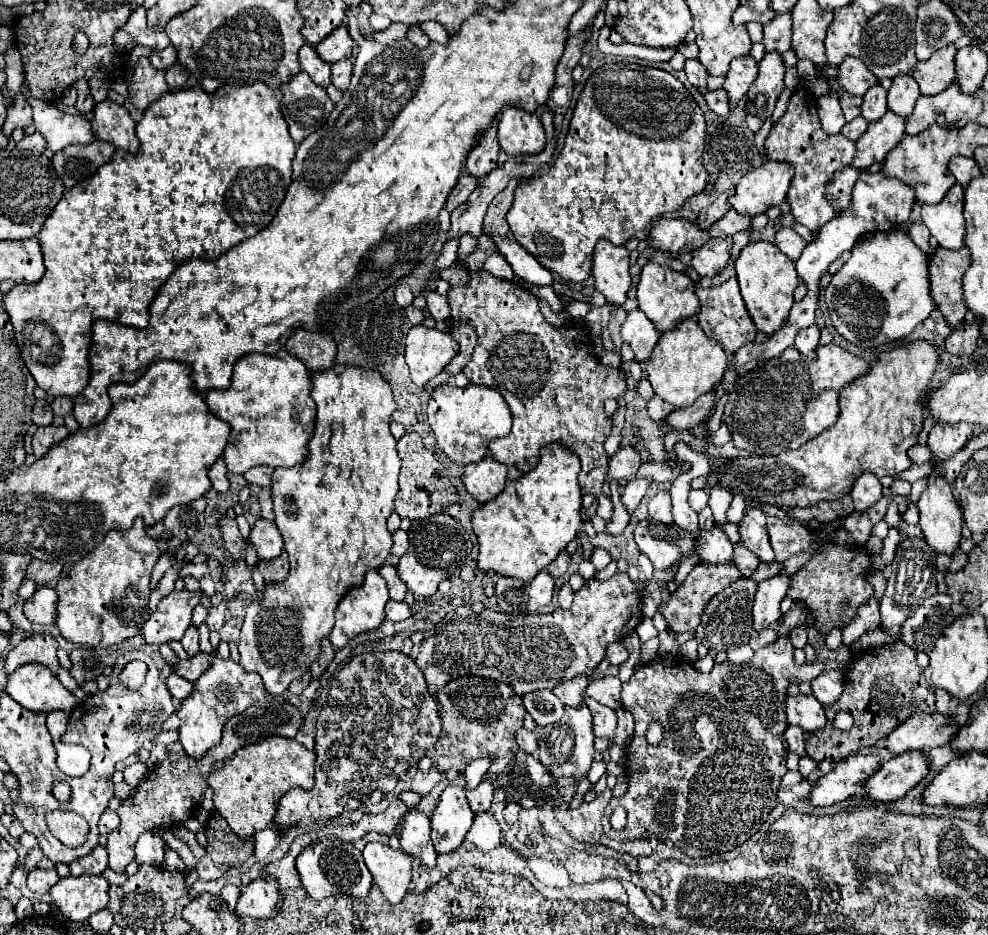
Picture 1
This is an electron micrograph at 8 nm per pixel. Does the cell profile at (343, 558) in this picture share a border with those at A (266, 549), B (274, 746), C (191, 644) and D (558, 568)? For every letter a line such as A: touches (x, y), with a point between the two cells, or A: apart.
A: touches (280, 534)
B: apart
C: apart
D: apart

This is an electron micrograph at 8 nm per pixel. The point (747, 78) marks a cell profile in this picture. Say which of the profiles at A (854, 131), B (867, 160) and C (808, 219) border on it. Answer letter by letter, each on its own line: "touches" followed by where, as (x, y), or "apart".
A: apart
B: apart
C: apart

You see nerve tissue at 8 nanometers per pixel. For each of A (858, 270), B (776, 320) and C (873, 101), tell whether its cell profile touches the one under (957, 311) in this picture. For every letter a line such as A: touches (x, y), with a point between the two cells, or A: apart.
A: touches (930, 282)
B: apart
C: apart

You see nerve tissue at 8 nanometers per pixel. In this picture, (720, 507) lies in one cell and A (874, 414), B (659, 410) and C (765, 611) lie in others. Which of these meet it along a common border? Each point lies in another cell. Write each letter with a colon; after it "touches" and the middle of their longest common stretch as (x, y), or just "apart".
A: touches (726, 486)
B: apart
C: apart

